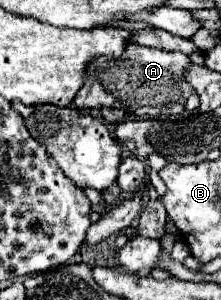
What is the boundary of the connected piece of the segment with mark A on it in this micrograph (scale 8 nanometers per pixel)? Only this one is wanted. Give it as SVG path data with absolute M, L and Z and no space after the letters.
M128 44L120 58L98 56L84 70L84 86L74 96L78 108L120 108L138 118L168 118L178 116L184 110L184 100L192 94L192 86L184 80L182 70L190 58L180 52L164 52L158 48L146 48Z

